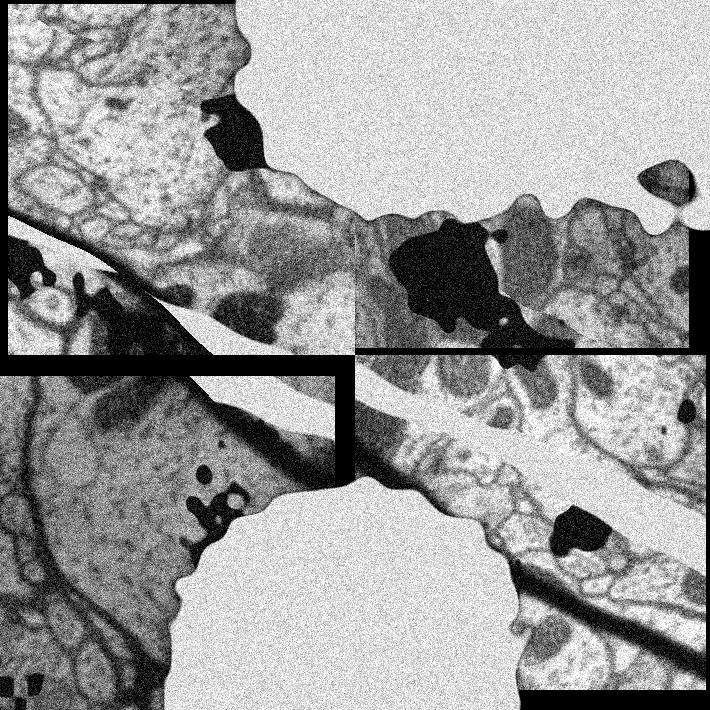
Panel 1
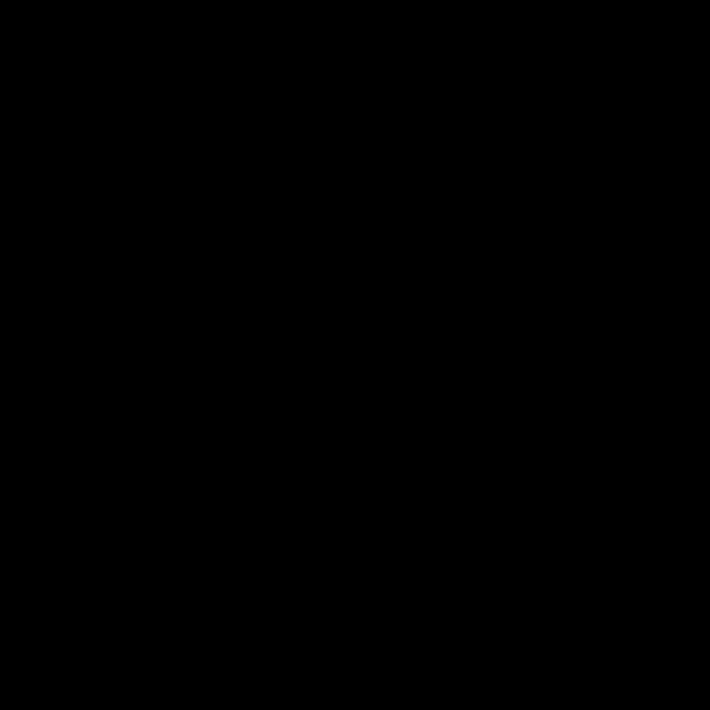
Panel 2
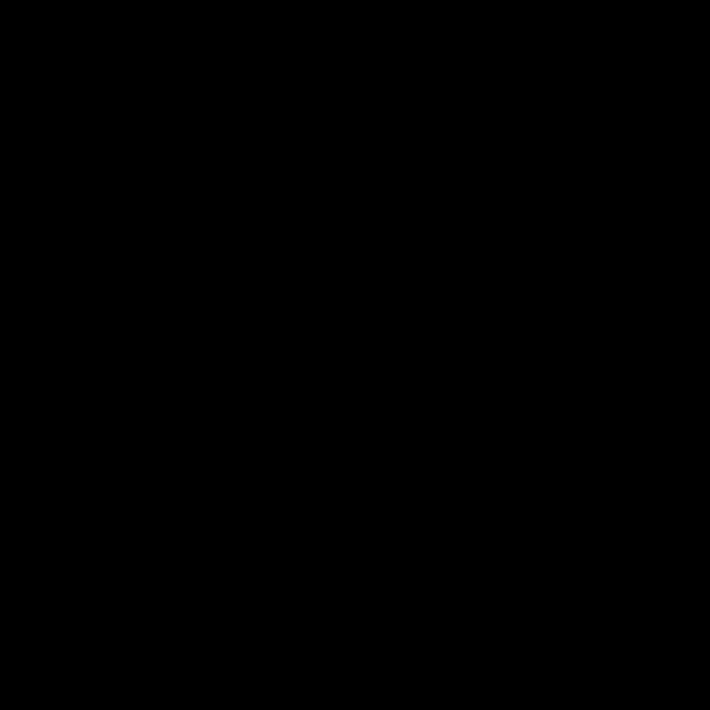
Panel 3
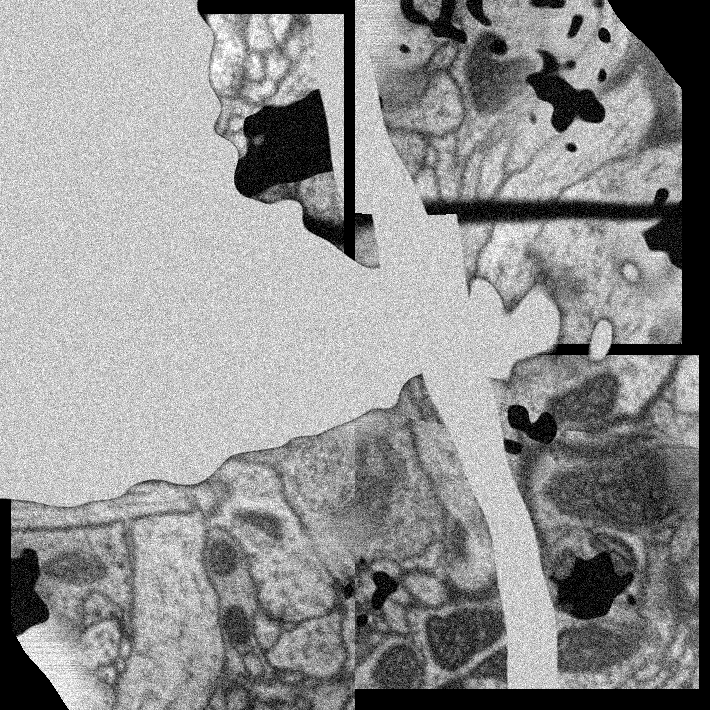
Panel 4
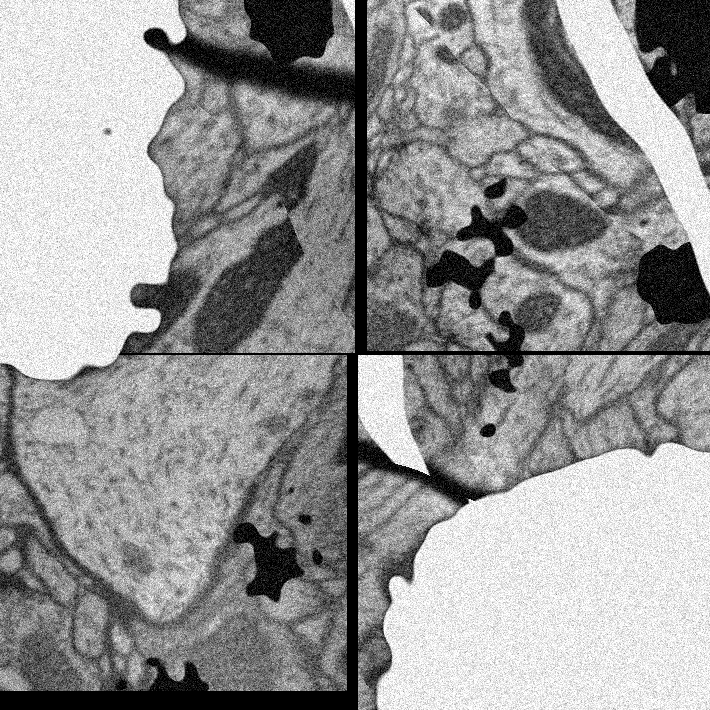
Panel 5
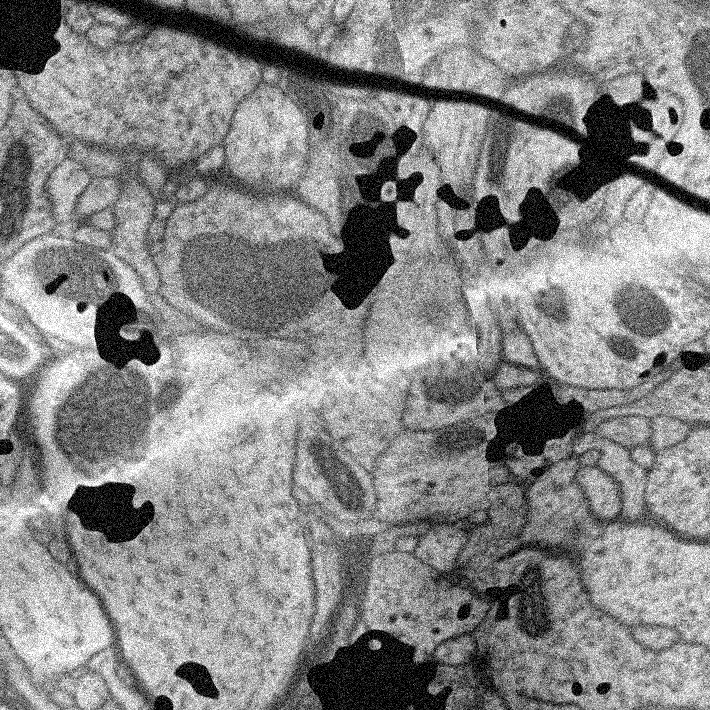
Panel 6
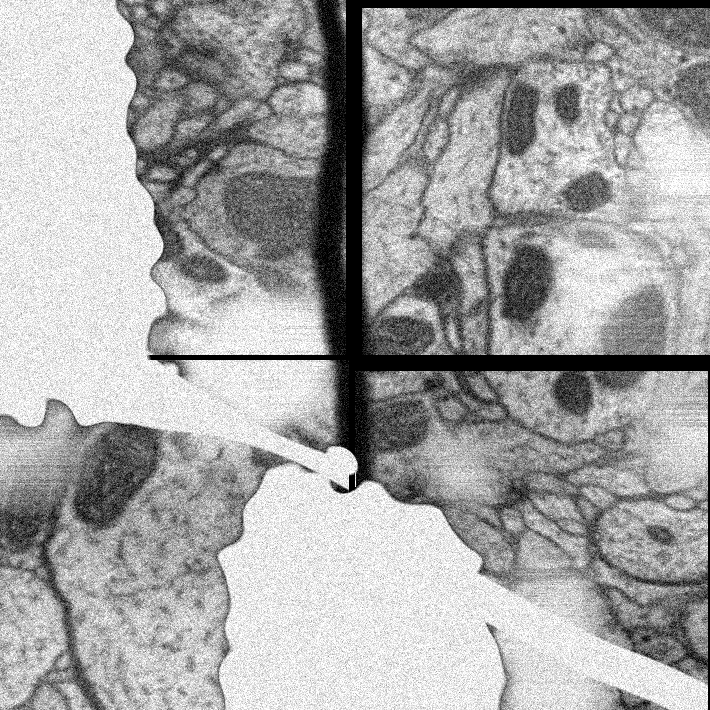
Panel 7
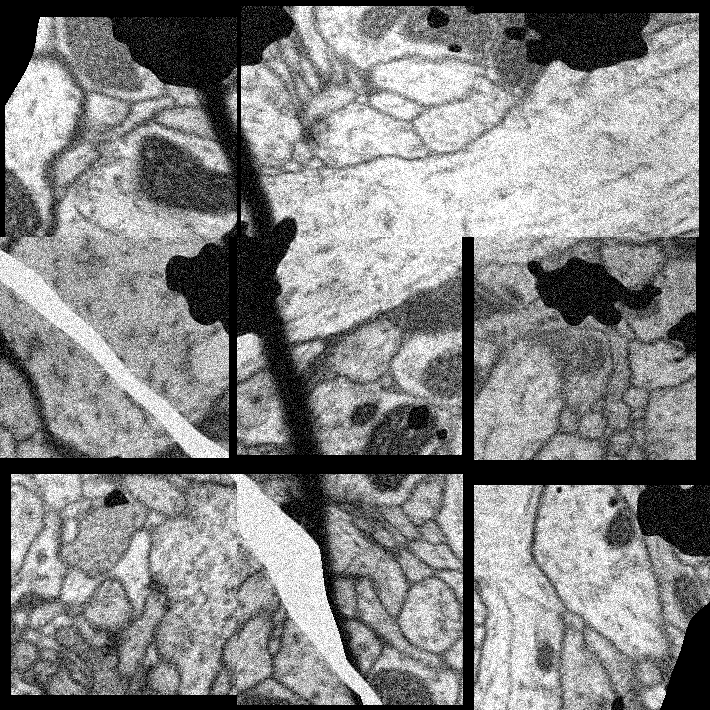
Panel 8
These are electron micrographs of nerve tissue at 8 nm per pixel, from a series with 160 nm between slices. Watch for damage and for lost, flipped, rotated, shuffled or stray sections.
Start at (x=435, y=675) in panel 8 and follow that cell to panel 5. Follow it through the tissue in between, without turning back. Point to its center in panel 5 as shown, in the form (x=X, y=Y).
(x=549, y=329)

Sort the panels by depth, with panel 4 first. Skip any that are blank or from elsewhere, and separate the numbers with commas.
4, 7, 6, 1, 5, 8

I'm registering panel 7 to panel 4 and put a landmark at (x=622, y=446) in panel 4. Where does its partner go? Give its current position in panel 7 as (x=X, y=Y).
(x=91, y=473)

